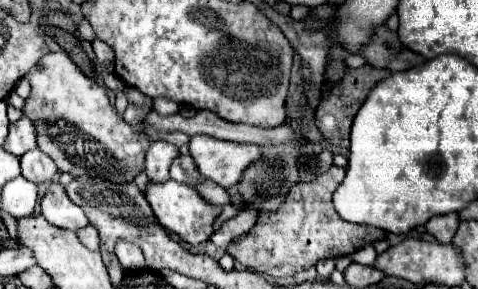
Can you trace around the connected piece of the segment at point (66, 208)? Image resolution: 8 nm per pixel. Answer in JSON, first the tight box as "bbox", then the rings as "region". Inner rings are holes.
{"bbox":[41,183,89,231],"region":[[[49,183],[45,195],[41,197],[41,213],[45,215],[45,219],[61,229],[69,229],[69,231],[77,231],[81,227],[85,227],[89,221],[85,217],[85,213],[67,197],[65,187],[61,183]]]}

